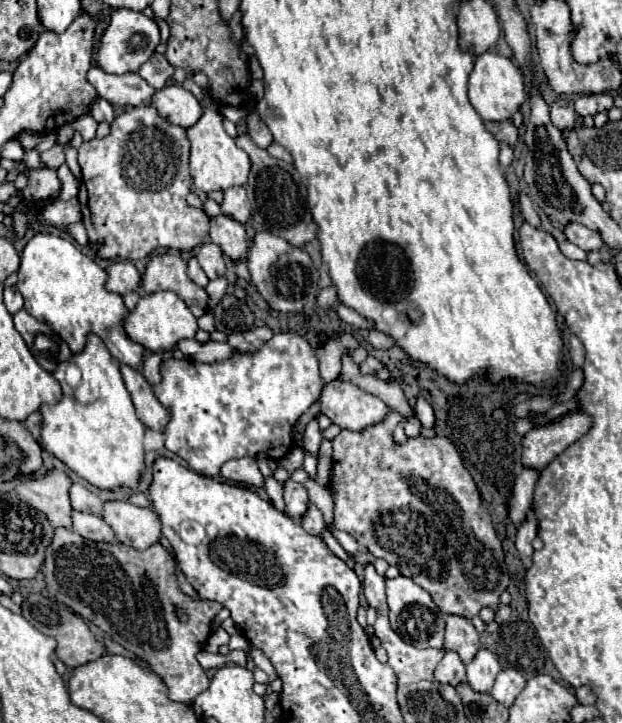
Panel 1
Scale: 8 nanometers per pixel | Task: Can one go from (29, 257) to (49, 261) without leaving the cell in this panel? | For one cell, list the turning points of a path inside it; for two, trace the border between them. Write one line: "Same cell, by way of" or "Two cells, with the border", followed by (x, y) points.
Same cell, by way of (29, 260)

